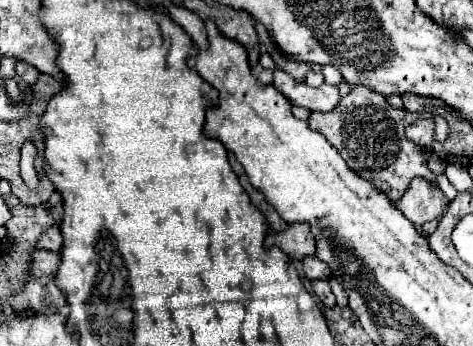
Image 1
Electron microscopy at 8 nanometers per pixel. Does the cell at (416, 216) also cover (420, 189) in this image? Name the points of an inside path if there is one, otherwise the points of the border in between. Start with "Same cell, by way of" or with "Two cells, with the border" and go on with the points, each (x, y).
Same cell, by way of (414, 203)

